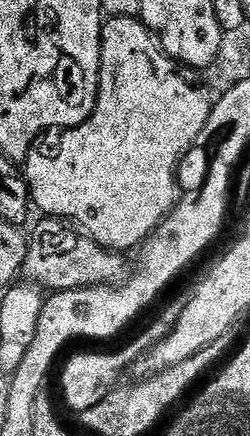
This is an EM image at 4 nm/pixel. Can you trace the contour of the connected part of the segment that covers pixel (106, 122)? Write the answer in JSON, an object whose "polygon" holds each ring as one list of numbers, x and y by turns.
{"polygon":[[113,16,107,19,104,19,103,22,103,33,101,34,101,62,99,63,99,97,95,100,95,112,85,121,83,124,79,124,76,128,68,128,63,131,52,130,36,140,35,144,29,150,29,154,27,155,27,159,25,161,25,175,27,177,27,186,31,190,31,198,36,209,40,208,41,211,44,212,45,215,51,216,47,218,54,218,59,222,70,222,72,225,78,226,86,235,90,236,91,239,96,240,98,244,103,248,110,248,112,252,117,252,120,254,127,254,127,251,132,248,132,250,138,249,140,245,142,245,143,241,147,239,148,236,151,235,152,232,155,231,156,228,159,227,159,223,166,218,167,215,171,213,171,209,175,207,177,203,177,192,175,196,175,167,179,164,179,159,182,158,183,155,186,154,187,151,190,150,191,147,196,147,199,135,201,134,201,130,206,126,207,119,209,118,209,114,211,113,213,107,213,101,211,101,211,96,206,92,203,88,198,88,195,85,195,76,196,73,192,71,192,69,183,67,182,64,177,63,174,58,172,58,167,51,165,51,162,46,159,45,159,41,155,38,155,33,150,32,150,30,143,25,143,21,134,17,134,16]]}

